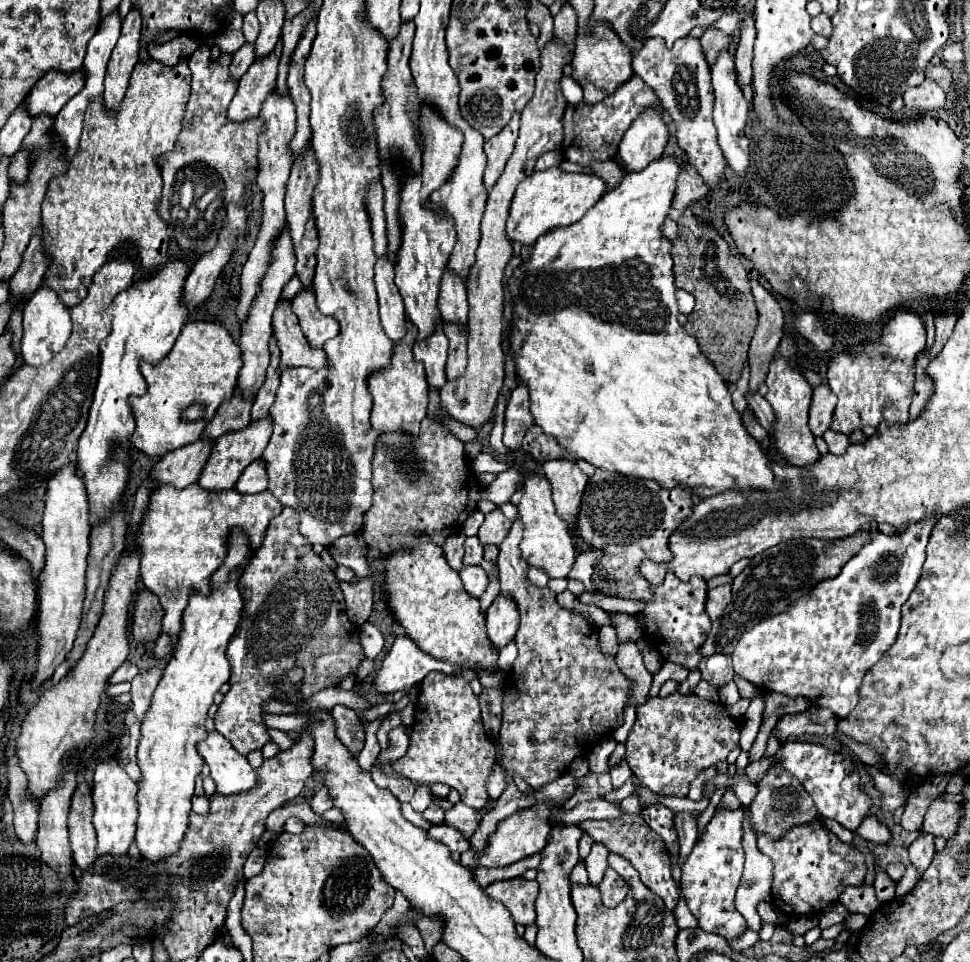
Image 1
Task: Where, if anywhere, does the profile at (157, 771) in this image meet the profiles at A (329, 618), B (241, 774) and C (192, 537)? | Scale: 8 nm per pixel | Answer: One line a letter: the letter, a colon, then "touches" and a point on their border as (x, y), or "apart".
A: touches (236, 628)
B: touches (198, 749)
C: touches (212, 575)

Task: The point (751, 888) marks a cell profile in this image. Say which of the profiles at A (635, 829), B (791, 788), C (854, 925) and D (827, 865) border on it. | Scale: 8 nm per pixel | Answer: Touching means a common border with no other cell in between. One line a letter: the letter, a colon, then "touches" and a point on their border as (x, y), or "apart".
A: apart
B: touches (750, 826)
C: apart
D: touches (769, 860)

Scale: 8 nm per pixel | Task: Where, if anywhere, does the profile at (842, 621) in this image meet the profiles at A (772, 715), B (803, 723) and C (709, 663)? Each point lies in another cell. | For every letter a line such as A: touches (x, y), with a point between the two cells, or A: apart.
A: touches (789, 695)
B: touches (827, 708)
C: touches (732, 664)

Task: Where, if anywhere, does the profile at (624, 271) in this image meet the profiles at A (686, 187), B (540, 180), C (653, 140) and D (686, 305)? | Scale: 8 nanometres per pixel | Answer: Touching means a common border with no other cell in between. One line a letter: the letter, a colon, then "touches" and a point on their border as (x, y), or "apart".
A: touches (676, 183)
B: touches (570, 224)
C: touches (645, 167)
D: touches (677, 301)

